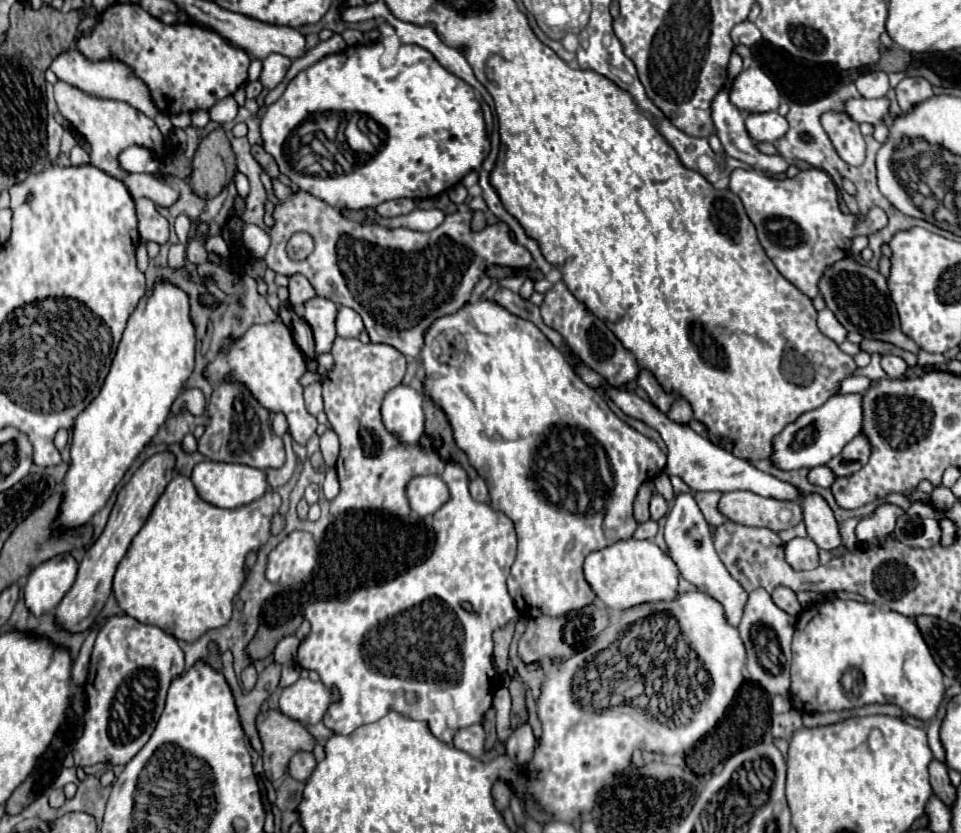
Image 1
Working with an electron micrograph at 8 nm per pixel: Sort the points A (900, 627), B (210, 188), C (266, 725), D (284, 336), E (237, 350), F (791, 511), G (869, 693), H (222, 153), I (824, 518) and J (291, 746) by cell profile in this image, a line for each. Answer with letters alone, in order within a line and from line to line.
A G
B H
C J
D E
F
I

